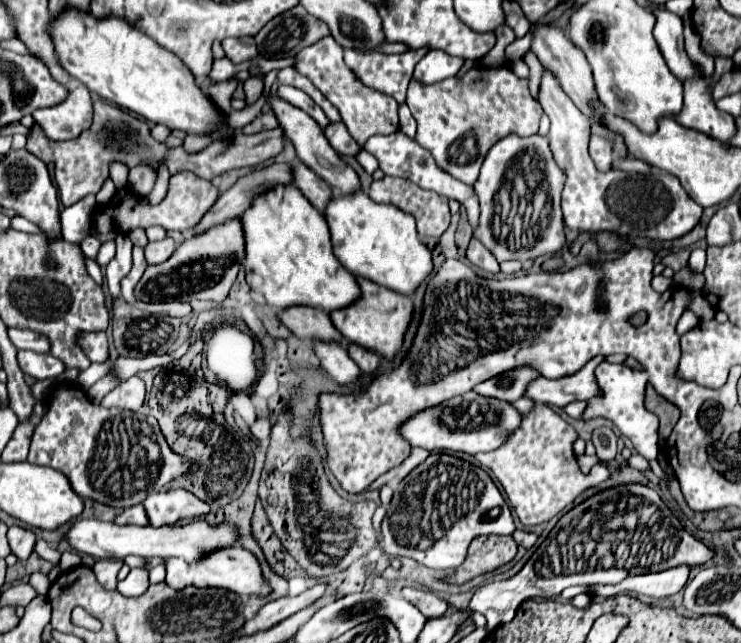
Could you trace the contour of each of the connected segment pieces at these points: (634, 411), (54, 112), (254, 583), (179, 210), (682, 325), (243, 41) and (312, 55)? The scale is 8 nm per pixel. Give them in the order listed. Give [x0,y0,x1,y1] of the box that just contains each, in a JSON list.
[[583,361,659,459],[33,85,93,141],[165,547,269,599],[101,173,219,233],[676,310,699,336],[221,37,257,65],[295,37,399,145]]

